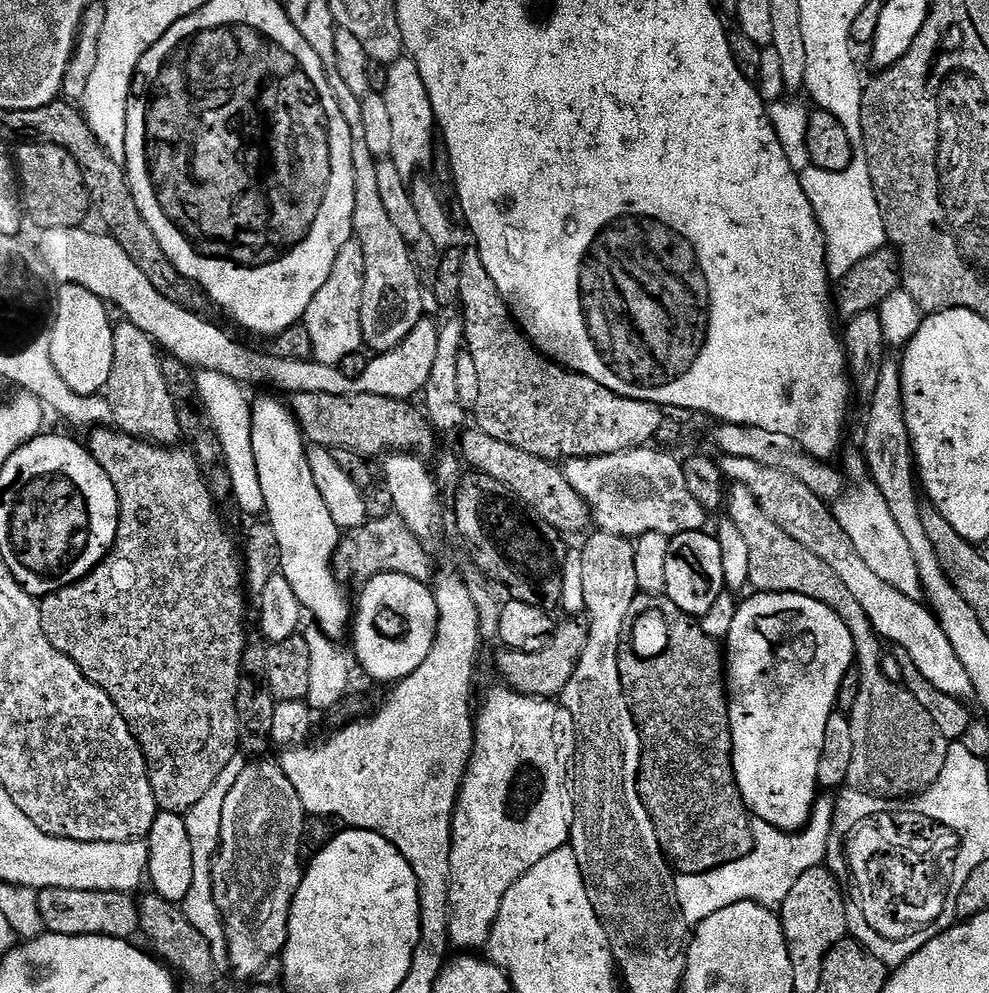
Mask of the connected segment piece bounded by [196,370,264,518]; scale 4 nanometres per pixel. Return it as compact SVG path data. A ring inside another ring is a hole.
M196 372L198 394L204 403L204 409L212 423L212 429L218 434L218 442L222 442L224 464L230 474L232 483L231 499L245 512L248 518L256 518L264 512L262 498L262 482L258 482L258 462L254 462L254 438L252 437L252 404L245 389L236 380L226 374L217 372Z

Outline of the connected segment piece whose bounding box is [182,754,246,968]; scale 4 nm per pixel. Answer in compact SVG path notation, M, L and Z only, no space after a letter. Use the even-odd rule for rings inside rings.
M237 754L226 762L222 774L218 774L218 782L210 786L210 790L197 802L189 812L183 813L186 831L190 836L190 845L193 850L194 878L183 900L182 907L190 926L202 934L210 944L211 954L218 968L225 967L228 962L228 939L225 936L222 914L218 914L218 902L214 902L214 882L212 881L212 861L216 859L222 838L222 805L226 803L226 794L234 787L238 774L242 774L246 760L243 755Z

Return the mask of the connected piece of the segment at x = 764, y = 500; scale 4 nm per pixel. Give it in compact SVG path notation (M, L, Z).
M721 455L718 463L720 471L732 484L741 484L754 494L758 506L762 506L764 513L769 516L778 527L794 542L802 542L810 554L818 554L842 582L846 582L846 590L854 594L858 606L866 610L866 618L870 618L872 629L875 630L881 641L892 643L892 646L906 650L914 662L914 666L934 686L934 690L942 690L942 694L952 696L956 700L965 702L973 699L972 683L970 674L966 674L966 666L958 662L958 654L954 654L954 648L950 646L950 640L942 630L942 626L936 620L936 613L931 607L925 606L917 600L906 598L902 590L894 590L890 582L882 582L878 574L870 571L870 566L858 558L858 550L854 550L854 542L838 526L832 509L806 482L798 482L782 468L771 468L770 466L756 464L750 458L732 457Z

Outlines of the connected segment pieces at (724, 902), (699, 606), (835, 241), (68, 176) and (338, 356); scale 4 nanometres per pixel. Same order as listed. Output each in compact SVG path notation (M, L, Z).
M821 795L812 808L808 825L798 832L783 832L781 828L770 826L770 822L753 819L754 846L746 858L702 874L677 875L676 893L682 918L689 926L695 926L706 922L710 914L718 914L718 910L726 910L726 906L747 900L761 904L763 908L779 909L786 902L786 894L790 894L790 889L798 883L798 878L802 878L806 870L814 870L825 863L835 804L831 795Z
M707 531L683 532L671 537L666 554L666 586L664 592L667 599L678 606L687 616L699 618L705 616L718 602L718 598L726 590L722 574L722 546L718 546L715 535Z
M862 154L853 155L850 166L841 172L831 172L809 167L800 177L802 190L810 198L810 206L824 231L827 243L829 277L839 280L845 277L863 258L885 247L887 236L880 207L870 178L870 166Z
M21 143L14 152L14 164L18 169L18 184L22 189L22 204L26 209L29 221L37 224L37 229L46 228L78 228L85 223L88 212L90 216L90 201L88 191L82 178L82 170L78 162L69 154L67 148L59 148L57 144L25 144Z
M350 239L338 250L334 270L326 278L322 290L314 294L303 318L305 330L310 334L312 359L323 364L339 366L342 358L361 351L365 347L362 334L362 294L364 293L364 255L362 246Z

